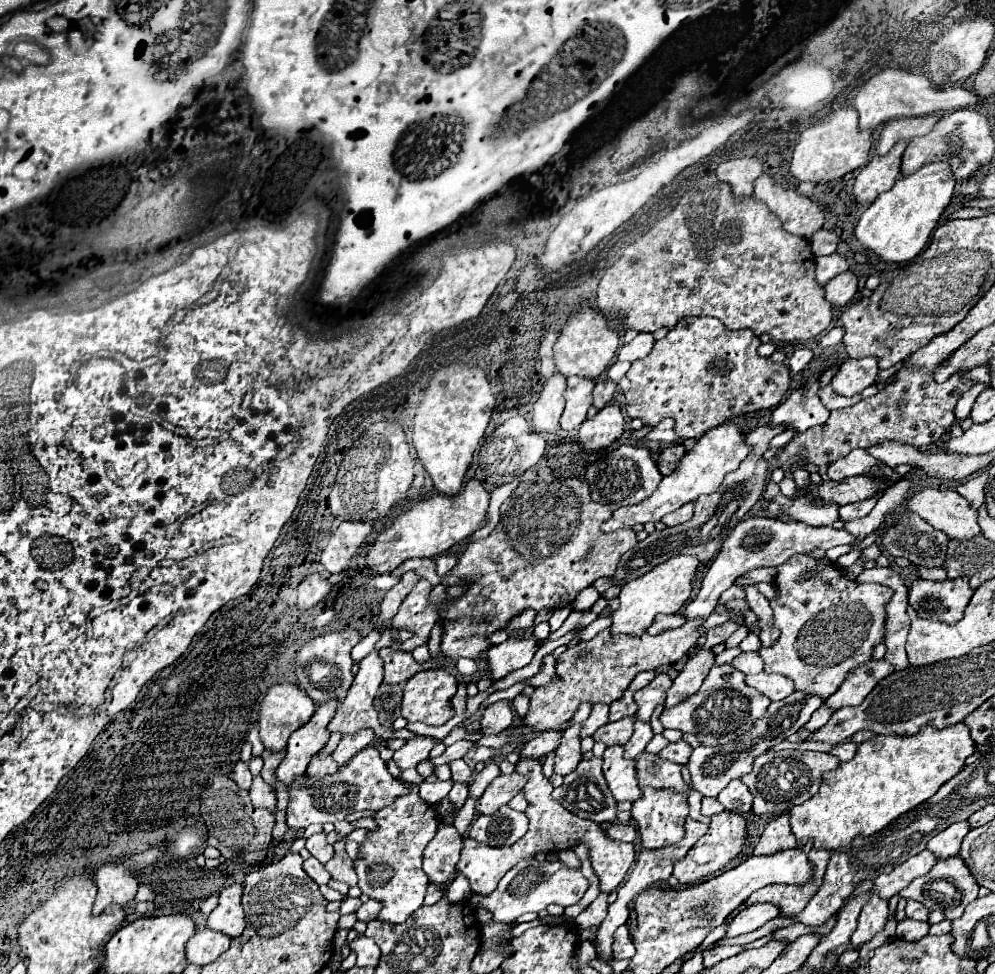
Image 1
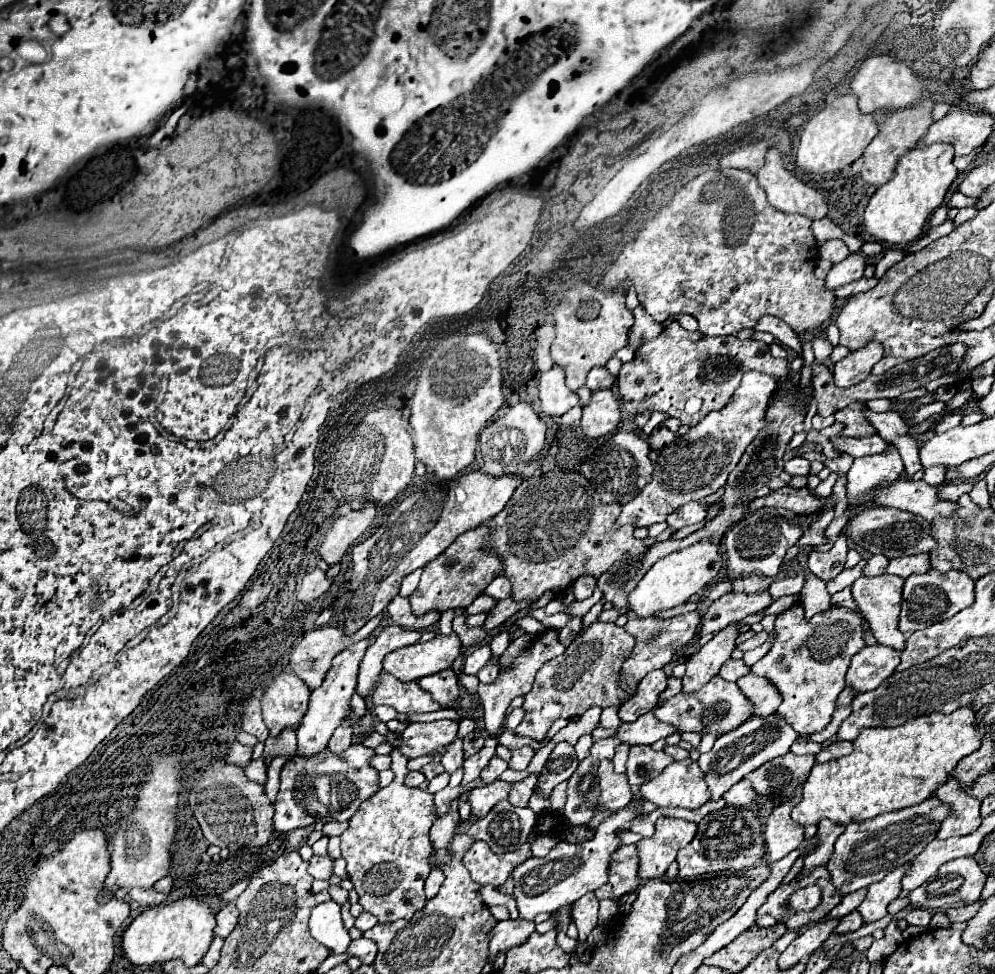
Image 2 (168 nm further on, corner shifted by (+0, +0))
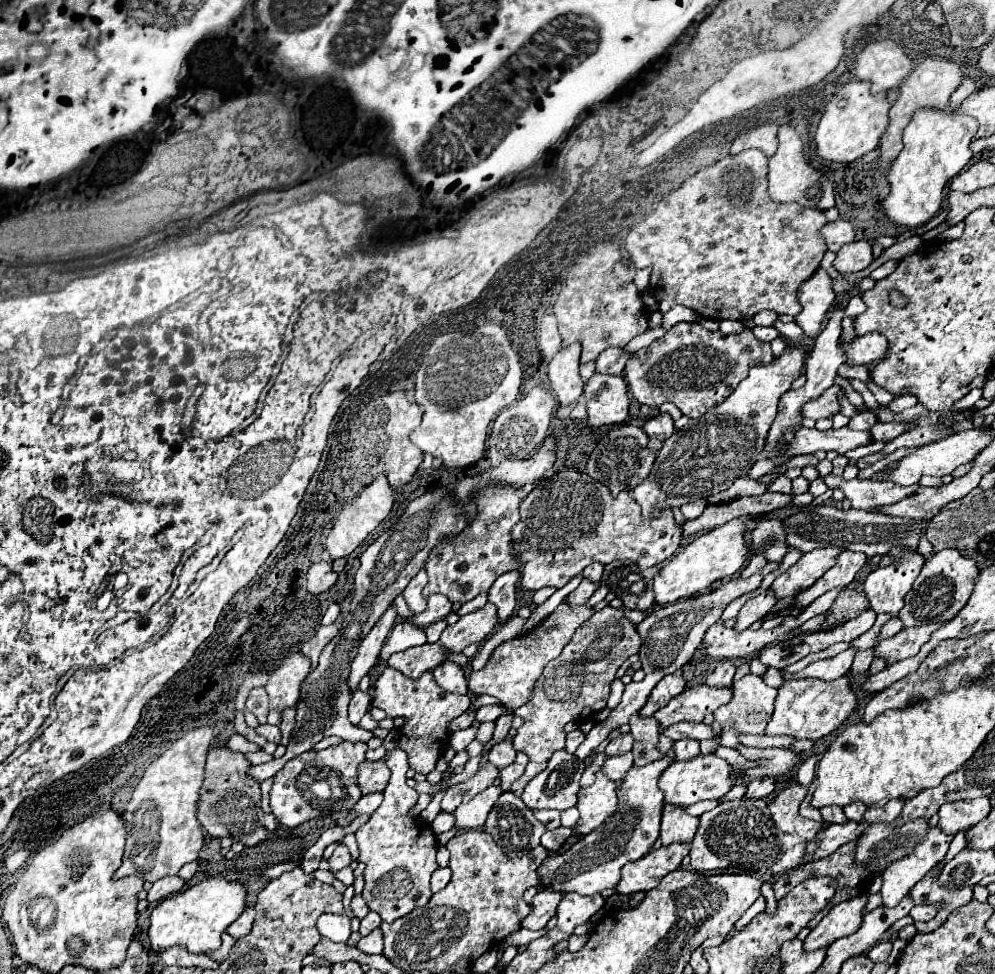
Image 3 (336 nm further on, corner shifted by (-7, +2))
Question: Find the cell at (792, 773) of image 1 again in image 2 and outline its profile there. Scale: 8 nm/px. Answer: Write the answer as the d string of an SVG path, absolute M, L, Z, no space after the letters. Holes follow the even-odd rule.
M790 751L788 755L776 757L760 765L756 771L748 773L746 779L752 783L758 795L792 797L802 789L814 763L816 763L814 755L800 757Z

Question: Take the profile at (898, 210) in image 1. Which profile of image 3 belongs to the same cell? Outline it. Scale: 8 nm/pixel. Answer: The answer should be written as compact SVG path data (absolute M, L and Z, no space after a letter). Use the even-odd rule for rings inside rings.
M933 107L919 109L903 133L903 151L891 163L887 181L891 193L885 199L887 217L903 227L919 227L927 223L939 209L943 201L943 189L963 171L967 161L973 157L971 141L979 129L979 123L969 115L959 115L957 111L943 111Z

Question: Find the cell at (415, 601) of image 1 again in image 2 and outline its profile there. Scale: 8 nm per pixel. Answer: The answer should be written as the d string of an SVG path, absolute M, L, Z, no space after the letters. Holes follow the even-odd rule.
M484 523L478 529L472 529L468 533L462 533L438 559L430 561L424 567L424 573L420 577L418 589L410 595L410 605L416 617L424 617L428 611L448 611L454 607L468 607L482 591L486 585L500 575L500 559L496 555L484 551L484 541L488 539L490 527ZM450 555L450 557L446 557ZM466 567L470 567L466 571Z

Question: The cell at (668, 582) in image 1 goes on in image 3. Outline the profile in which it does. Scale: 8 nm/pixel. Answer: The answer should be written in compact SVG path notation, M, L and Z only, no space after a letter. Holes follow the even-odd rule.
M733 519L727 525L721 525L719 529L699 535L683 551L675 553L669 561L665 561L653 583L657 603L659 605L675 603L681 597L691 597L691 595L707 591L711 587L711 583L715 583L719 579L733 577L743 567L743 563L747 561L747 555L749 555L745 531L747 531L747 521Z

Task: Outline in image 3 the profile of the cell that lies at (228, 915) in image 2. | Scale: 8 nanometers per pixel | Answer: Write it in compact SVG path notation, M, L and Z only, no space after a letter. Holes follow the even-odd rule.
M247 907L247 909L241 913L241 917L227 927L227 933L229 933L231 937L235 937L235 939L241 939L241 937L245 937L245 935L251 931L253 921L255 921L255 909L253 909L253 907Z

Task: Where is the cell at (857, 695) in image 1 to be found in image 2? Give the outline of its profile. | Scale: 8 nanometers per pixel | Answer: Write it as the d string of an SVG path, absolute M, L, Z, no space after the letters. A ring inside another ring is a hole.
M874 645L858 651L846 673L846 687L854 691L854 695L876 689L886 677L890 677L900 663L900 651L892 651L892 647Z

